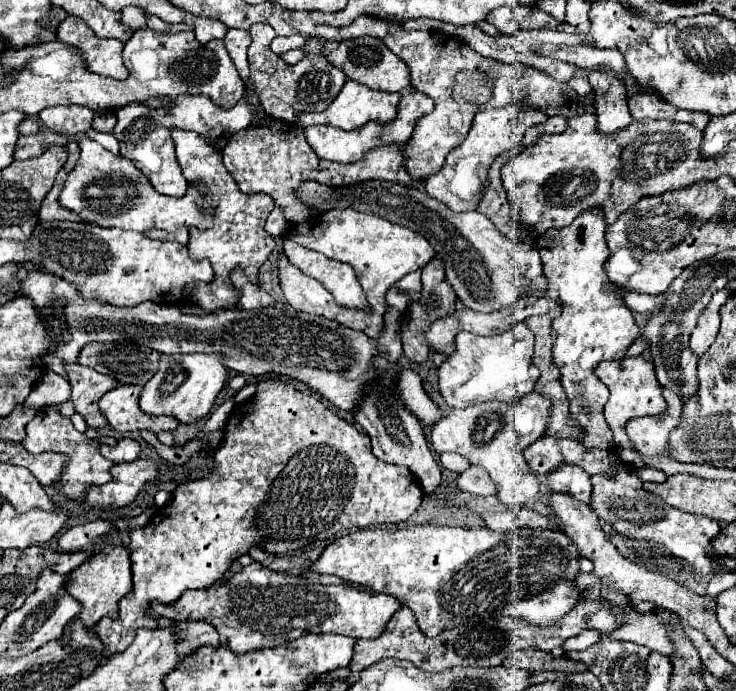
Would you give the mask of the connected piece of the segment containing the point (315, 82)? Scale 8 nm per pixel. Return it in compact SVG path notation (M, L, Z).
M254 24L250 30L252 44L248 48L248 64L250 64L250 86L260 98L260 104L264 112L272 118L280 118L284 122L292 122L296 112L320 112L326 110L332 100L338 96L342 90L346 76L338 68L334 68L316 46L306 46L308 56L294 64L288 66L280 60L278 54L270 50L270 42L274 40L274 28L270 24Z

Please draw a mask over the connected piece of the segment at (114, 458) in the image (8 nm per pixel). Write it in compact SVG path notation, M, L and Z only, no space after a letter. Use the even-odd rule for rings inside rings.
M122 438L118 440L116 446L106 446L106 444L100 444L100 454L104 458L108 458L110 462L114 464L120 464L120 462L134 462L138 460L142 448L136 440L132 438Z

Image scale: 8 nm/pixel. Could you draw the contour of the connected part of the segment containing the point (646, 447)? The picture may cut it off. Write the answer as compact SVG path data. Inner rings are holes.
M664 390L664 398L668 402L664 414L636 418L626 424L630 442L644 456L670 456L670 432L678 428L678 420L682 416L682 400L670 390Z

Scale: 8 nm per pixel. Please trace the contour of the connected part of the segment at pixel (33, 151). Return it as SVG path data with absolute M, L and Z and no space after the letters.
M38 132L30 136L20 136L16 144L16 160L34 158L40 156L50 146L66 146L68 143L69 139L64 134L56 132Z

